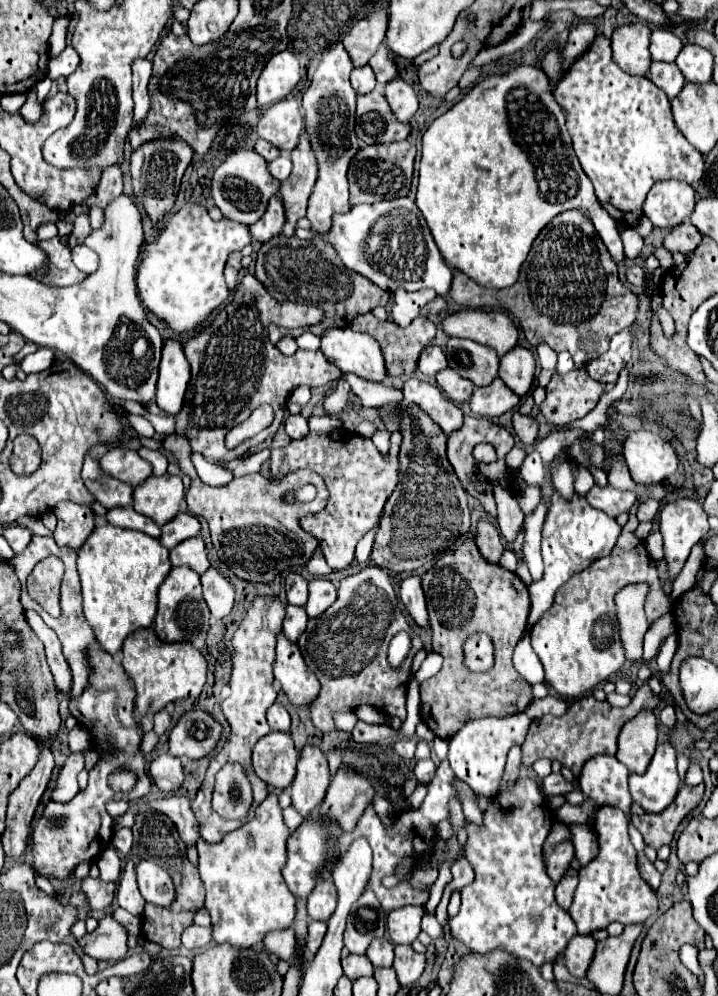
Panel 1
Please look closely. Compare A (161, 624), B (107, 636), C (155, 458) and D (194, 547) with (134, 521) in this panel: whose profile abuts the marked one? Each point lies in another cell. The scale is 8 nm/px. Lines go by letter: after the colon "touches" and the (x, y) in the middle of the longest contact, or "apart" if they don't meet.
A: apart
B: touches (132, 529)
C: apart
D: apart

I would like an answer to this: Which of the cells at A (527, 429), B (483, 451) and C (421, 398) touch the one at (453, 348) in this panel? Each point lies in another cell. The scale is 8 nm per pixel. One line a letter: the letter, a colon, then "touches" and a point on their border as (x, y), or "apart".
A: apart
B: apart
C: apart

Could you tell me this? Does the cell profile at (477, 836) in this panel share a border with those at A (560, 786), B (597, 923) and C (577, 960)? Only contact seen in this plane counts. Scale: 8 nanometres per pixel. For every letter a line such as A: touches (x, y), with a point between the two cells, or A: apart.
A: touches (539, 789)
B: touches (573, 921)
C: touches (567, 944)

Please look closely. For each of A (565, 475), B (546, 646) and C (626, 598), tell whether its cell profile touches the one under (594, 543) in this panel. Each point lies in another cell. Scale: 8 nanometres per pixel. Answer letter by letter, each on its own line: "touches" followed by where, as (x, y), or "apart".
A: touches (564, 498)
B: touches (572, 575)
C: apart

